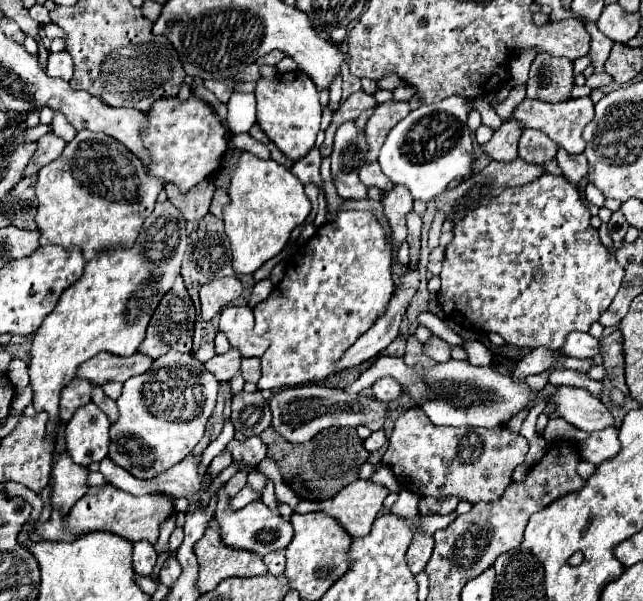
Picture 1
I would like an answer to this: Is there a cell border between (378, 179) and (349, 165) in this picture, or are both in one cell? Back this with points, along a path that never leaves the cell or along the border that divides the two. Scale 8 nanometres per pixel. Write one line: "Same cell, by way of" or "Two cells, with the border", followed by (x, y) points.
Two cells, with the border (366, 163), (360, 169), (359, 178), (368, 187)

